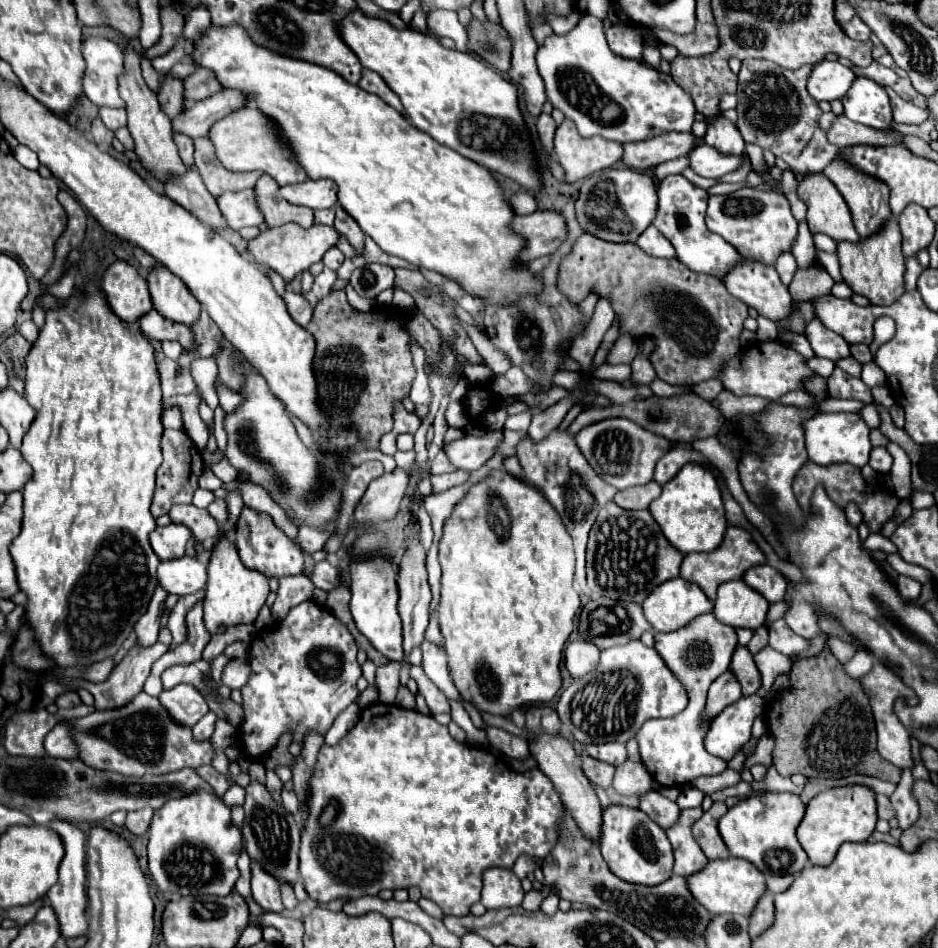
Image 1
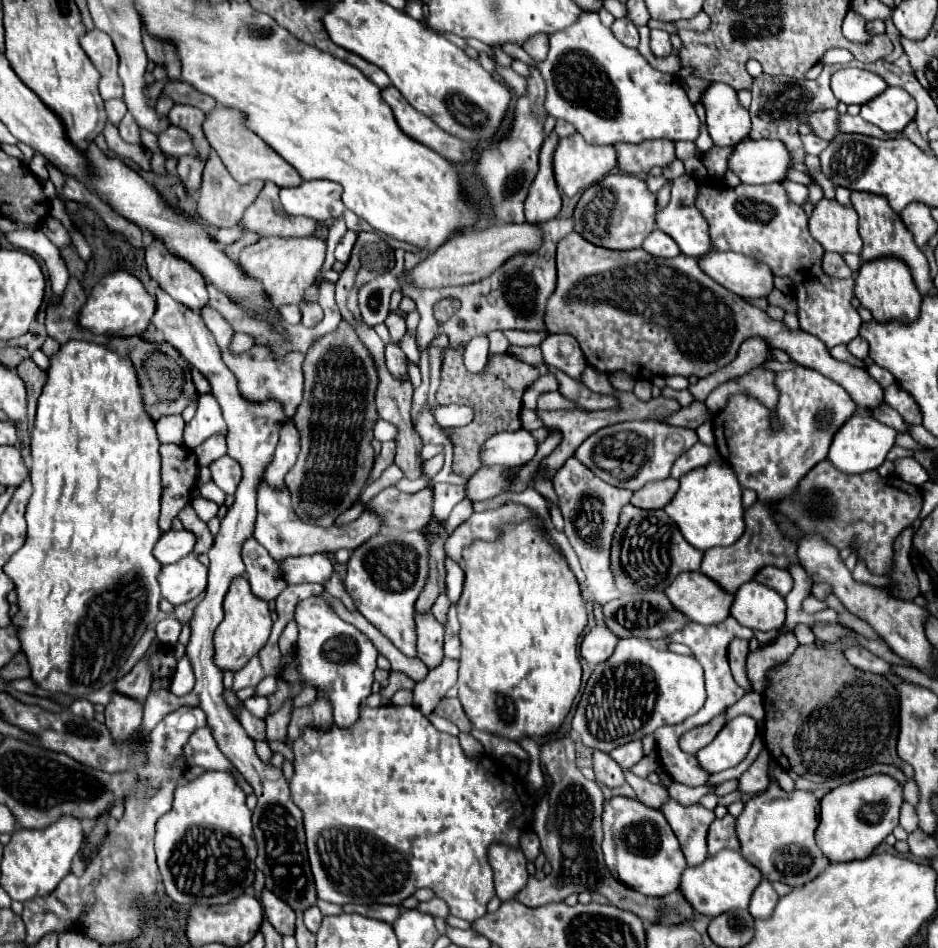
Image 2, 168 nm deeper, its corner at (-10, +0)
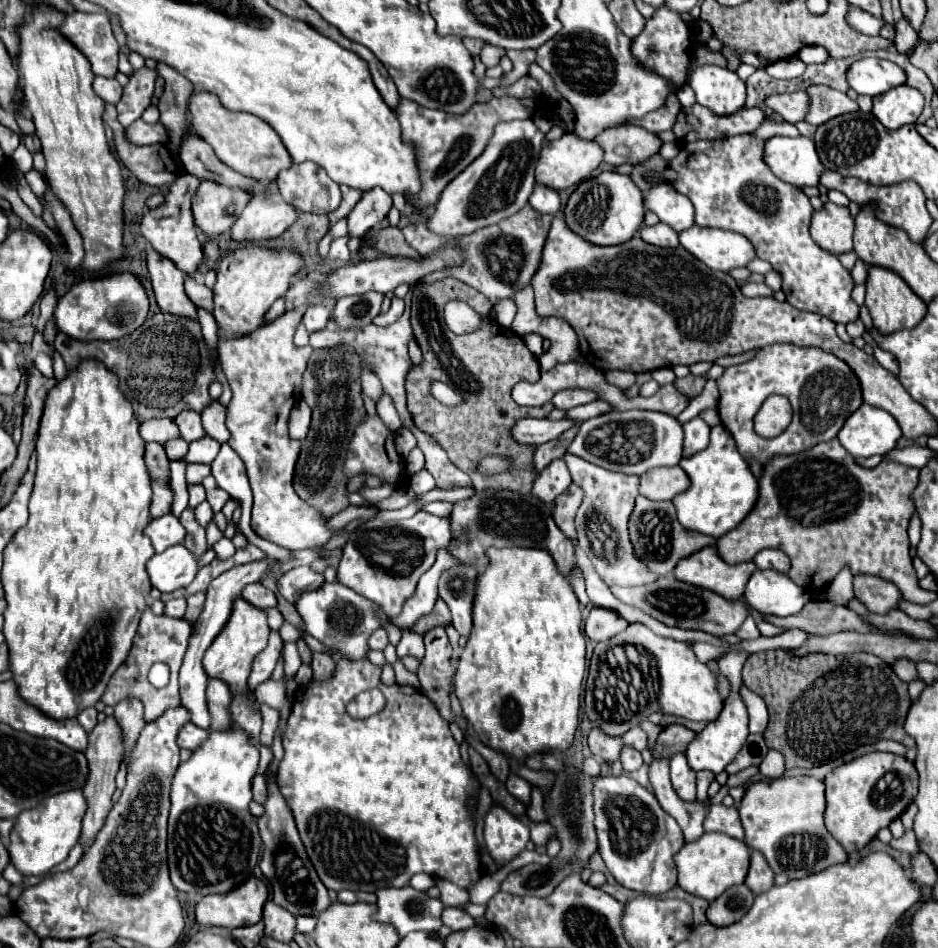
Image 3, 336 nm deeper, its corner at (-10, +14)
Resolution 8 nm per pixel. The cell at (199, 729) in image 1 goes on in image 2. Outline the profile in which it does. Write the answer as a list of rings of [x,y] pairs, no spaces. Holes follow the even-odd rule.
[[[202,727],[190,735],[190,739],[184,747],[184,757],[186,757],[188,767],[236,773],[236,781],[240,783],[240,787],[246,791],[247,795],[253,793],[252,787],[244,781],[244,777],[236,771],[236,767],[232,767],[232,763],[228,763],[228,759],[224,759],[224,755],[220,755],[220,749],[216,747],[216,741],[212,739],[212,733],[208,731],[208,727]]]

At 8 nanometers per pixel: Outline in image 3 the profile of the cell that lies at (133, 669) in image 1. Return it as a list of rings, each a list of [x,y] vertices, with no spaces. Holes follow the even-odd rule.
[[[114,715],[106,717],[106,721],[98,723],[92,733],[90,733],[90,743],[88,743],[88,749],[86,749],[86,757],[88,757],[88,763],[90,763],[90,775],[88,775],[88,781],[84,785],[84,797],[86,797],[86,803],[88,803],[88,811],[84,815],[84,821],[82,821],[82,837],[80,841],[90,847],[94,843],[94,837],[96,833],[102,829],[104,825],[104,819],[108,815],[108,811],[112,809],[112,793],[116,791],[116,785],[114,785],[114,777],[118,773],[118,767],[122,763],[122,753],[124,753],[124,737],[122,737],[122,729],[120,729],[120,723],[116,721]]]

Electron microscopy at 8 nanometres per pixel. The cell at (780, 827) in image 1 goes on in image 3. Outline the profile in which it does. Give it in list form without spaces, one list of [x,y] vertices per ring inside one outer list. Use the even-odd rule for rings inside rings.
[[[780,777],[752,783],[740,803],[740,819],[746,831],[746,845],[760,851],[774,873],[802,879],[830,865],[848,859],[842,845],[824,827],[824,783],[814,777]]]

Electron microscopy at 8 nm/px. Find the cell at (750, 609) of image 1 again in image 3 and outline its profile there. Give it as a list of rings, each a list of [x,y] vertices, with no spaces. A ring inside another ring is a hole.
[[[756,569],[744,589],[746,603],[762,615],[794,615],[810,599],[806,589],[796,585],[788,575],[778,571]]]

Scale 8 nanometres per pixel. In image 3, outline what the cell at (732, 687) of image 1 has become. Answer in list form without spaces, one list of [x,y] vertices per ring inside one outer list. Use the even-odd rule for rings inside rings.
[[[670,725],[666,727],[660,737],[658,737],[658,745],[654,749],[654,759],[656,757],[672,757],[674,753],[684,753],[688,743],[696,737],[696,733],[692,733],[692,729],[684,729],[684,725]]]

